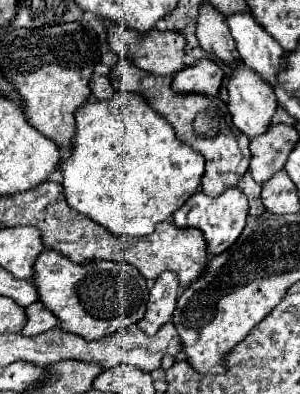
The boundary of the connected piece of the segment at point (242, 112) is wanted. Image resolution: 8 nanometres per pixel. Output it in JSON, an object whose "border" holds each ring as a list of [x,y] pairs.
{"border":[[[244,63],[234,67],[228,93],[228,111],[238,131],[242,131],[248,139],[254,139],[270,129],[272,116],[278,107],[277,98],[272,87],[262,83],[256,71]]]}

